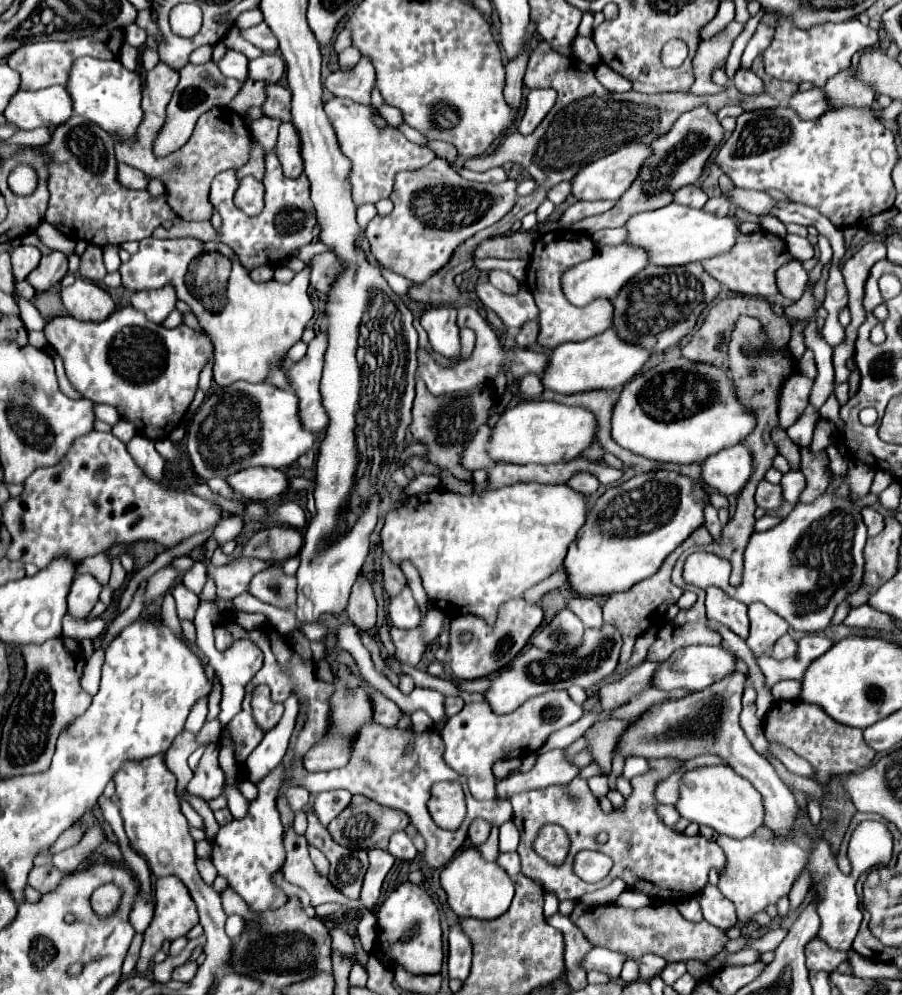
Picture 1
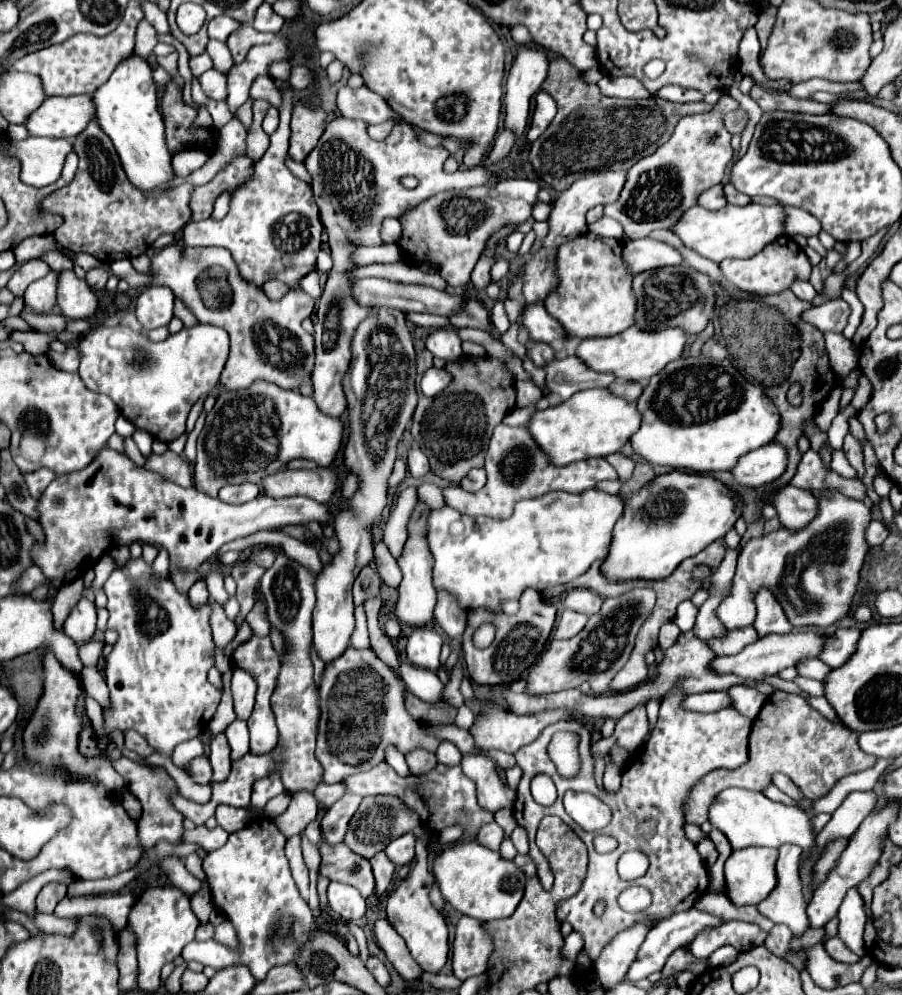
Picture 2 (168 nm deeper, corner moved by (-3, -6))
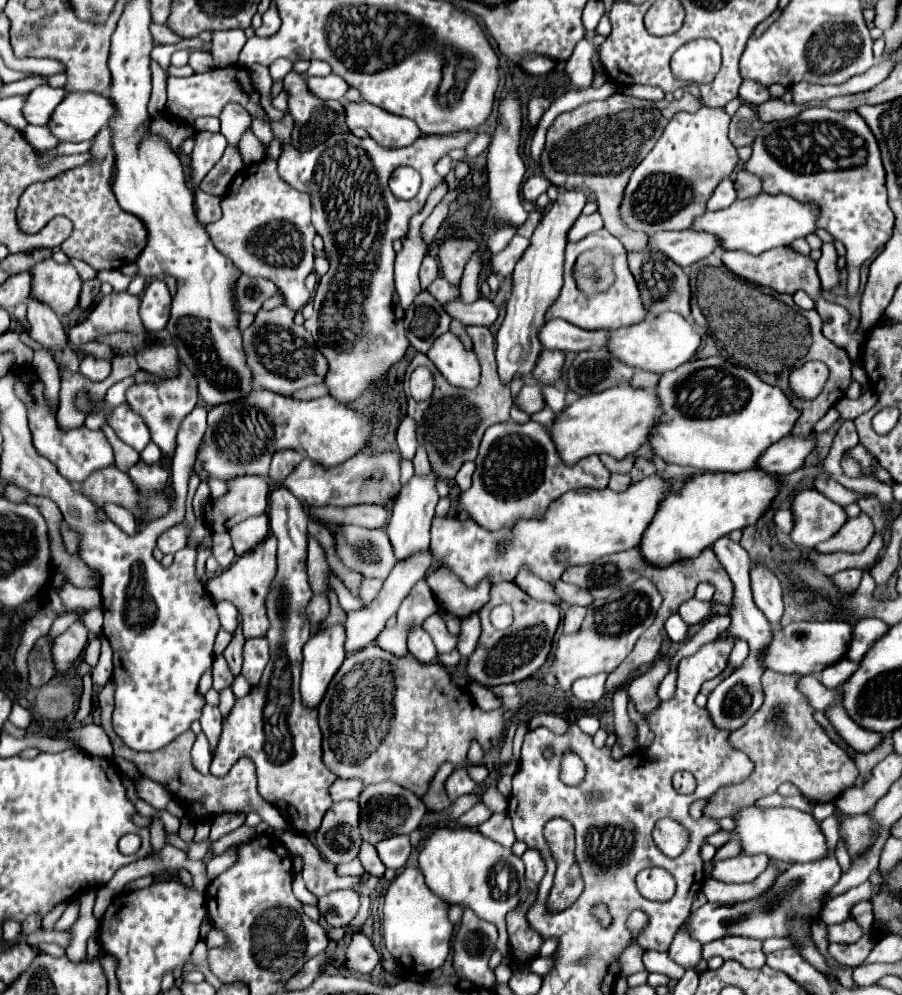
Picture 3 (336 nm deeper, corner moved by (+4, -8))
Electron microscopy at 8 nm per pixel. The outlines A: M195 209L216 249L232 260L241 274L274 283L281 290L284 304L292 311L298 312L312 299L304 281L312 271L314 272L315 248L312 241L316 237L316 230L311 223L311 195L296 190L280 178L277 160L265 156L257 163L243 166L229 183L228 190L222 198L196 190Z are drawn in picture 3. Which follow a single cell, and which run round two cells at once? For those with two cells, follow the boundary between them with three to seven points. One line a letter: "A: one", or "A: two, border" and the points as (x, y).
A: two, border (221, 198), (220, 217), (204, 225)

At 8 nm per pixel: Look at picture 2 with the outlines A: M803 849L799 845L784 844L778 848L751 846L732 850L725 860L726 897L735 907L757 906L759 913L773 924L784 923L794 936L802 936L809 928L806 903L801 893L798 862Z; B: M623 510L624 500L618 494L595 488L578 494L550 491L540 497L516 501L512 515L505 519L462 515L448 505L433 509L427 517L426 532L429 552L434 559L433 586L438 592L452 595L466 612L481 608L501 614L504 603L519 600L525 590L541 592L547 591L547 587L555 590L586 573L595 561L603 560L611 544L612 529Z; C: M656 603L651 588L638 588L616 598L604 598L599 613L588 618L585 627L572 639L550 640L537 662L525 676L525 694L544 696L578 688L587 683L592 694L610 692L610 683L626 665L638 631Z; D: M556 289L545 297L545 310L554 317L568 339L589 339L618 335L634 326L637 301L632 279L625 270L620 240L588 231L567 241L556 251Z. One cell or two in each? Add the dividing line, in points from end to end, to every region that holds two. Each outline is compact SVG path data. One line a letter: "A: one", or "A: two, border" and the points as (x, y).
A: two, border (778, 848), (775, 862), (776, 885), (765, 898), (755, 905)
B: one
C: one
D: one

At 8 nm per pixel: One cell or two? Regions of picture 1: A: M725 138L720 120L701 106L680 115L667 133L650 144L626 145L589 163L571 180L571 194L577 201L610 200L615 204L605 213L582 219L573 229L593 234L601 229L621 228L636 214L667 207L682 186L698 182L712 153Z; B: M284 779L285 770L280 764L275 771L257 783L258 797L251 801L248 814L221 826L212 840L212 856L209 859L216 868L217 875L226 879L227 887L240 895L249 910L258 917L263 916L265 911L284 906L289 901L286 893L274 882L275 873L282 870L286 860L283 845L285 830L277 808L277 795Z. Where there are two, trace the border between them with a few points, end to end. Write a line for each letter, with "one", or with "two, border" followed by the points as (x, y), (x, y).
A: two, border (648, 145), (648, 154), (640, 164), (639, 171), (631, 185), (615, 202)
B: one

